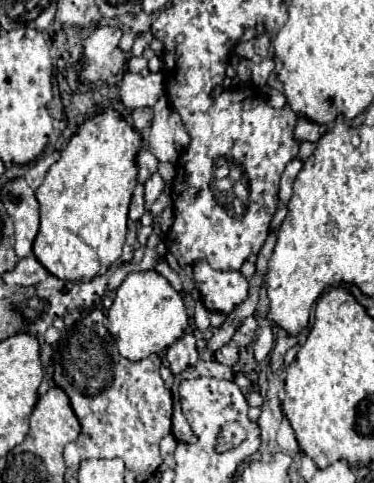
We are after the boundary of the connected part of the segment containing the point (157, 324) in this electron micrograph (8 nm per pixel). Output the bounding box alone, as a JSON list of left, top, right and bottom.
[104,270,188,360]

